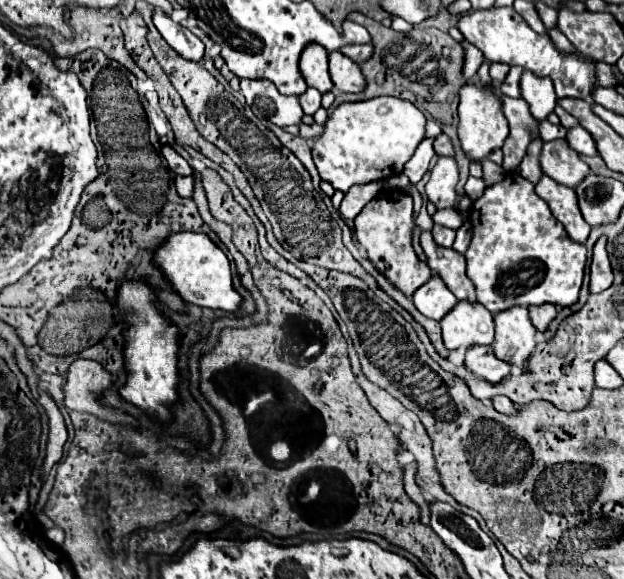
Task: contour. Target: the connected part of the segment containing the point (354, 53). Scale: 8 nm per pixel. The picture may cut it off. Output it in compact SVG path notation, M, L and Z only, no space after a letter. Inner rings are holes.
M368 42L368 44L350 44L350 46L344 46L340 52L344 52L356 64L364 64L366 60L372 58L374 46L372 46L372 42Z

